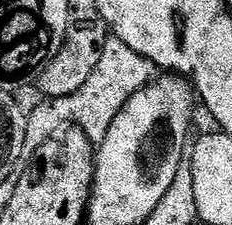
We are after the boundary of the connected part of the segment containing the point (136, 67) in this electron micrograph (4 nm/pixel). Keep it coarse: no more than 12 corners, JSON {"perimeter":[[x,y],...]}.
{"perimeter":[[115,37],[98,69],[58,105],[93,143],[104,139],[148,60]]}

